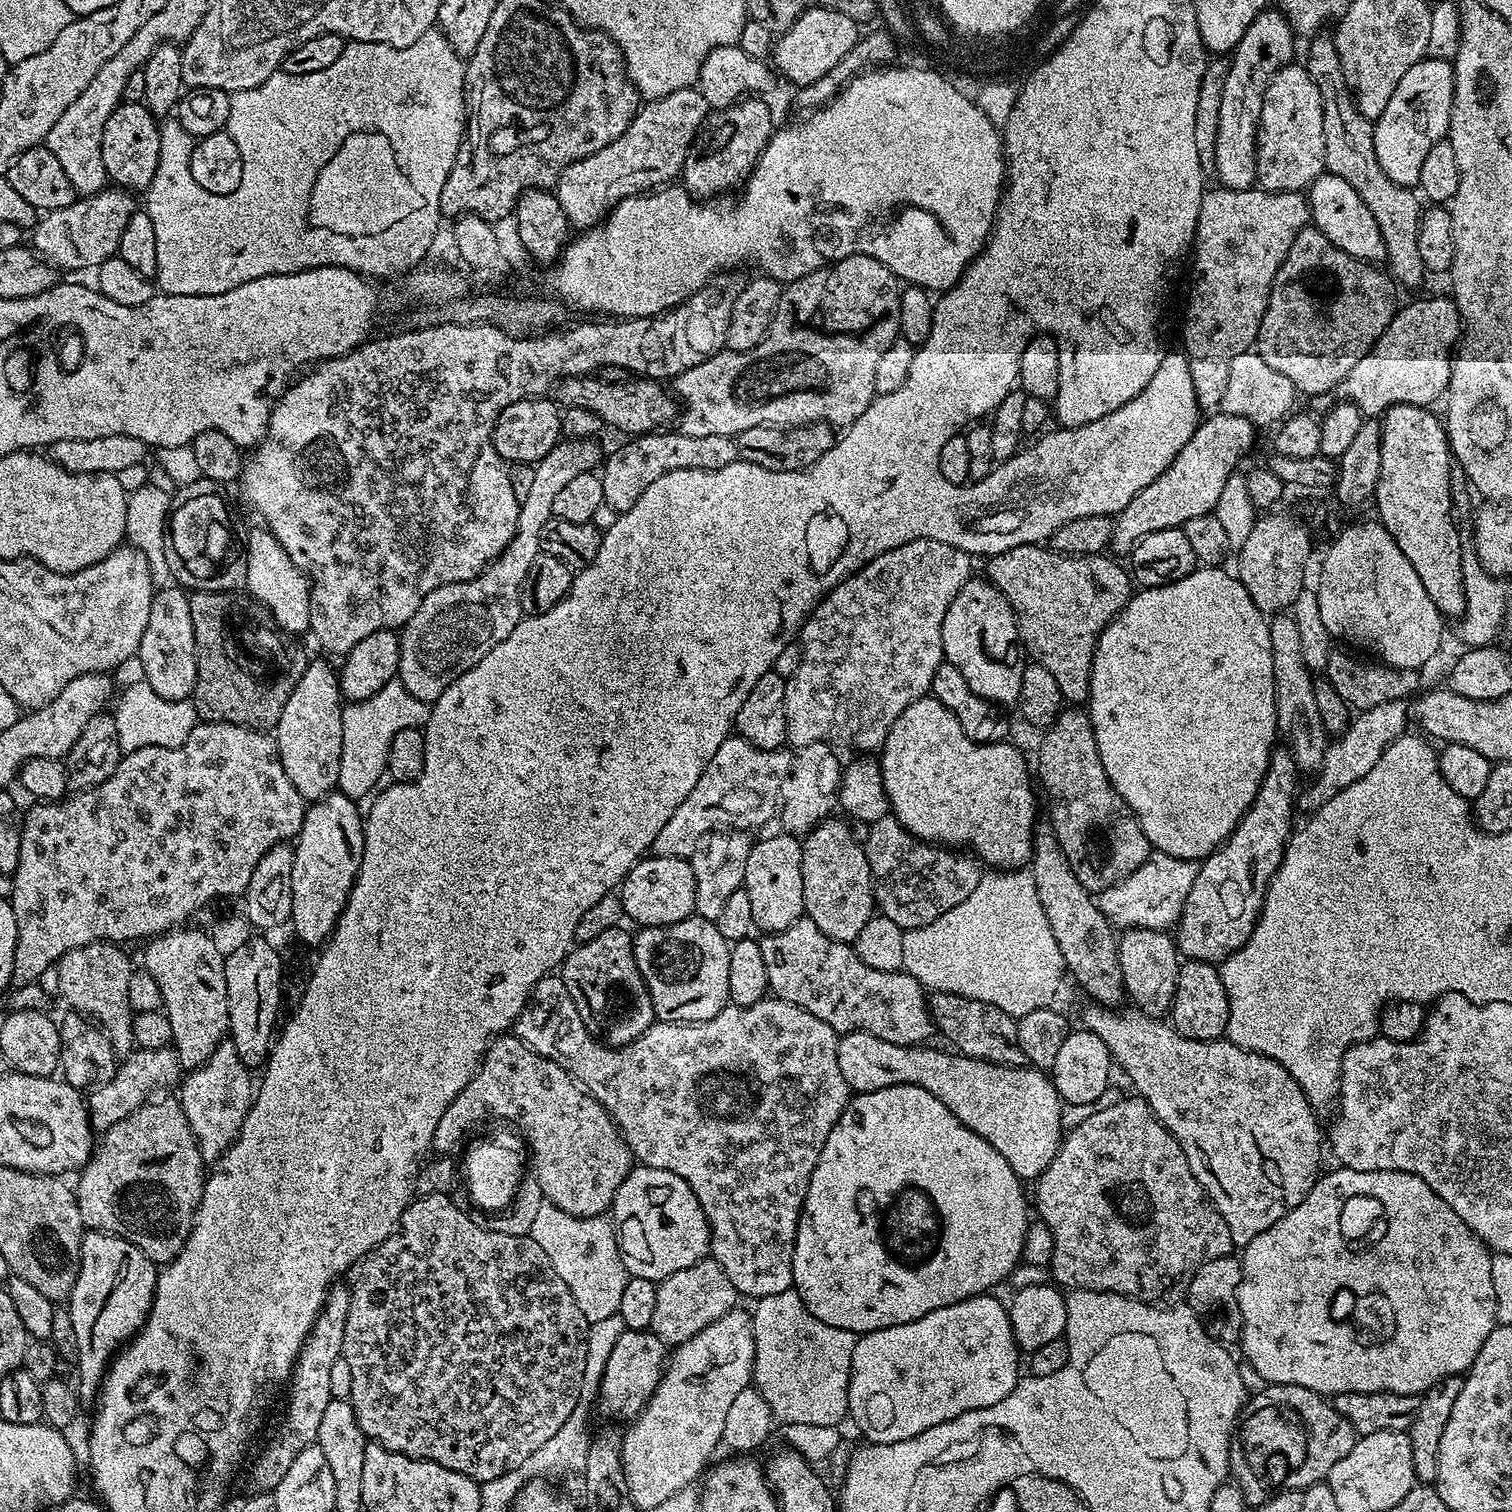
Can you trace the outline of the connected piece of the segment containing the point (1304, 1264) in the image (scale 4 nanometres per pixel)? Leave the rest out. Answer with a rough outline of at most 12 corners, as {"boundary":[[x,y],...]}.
{"boundary":[[1325,1171],[1243,1245],[1248,1364],[1423,1394],[1497,1327],[1422,1178]]}

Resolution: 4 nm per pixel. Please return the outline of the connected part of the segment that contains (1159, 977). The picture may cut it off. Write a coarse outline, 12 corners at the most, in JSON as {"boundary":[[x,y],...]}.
{"boundary":[[1158,928],[1119,937],[1127,999],[1171,1013],[1182,957]]}

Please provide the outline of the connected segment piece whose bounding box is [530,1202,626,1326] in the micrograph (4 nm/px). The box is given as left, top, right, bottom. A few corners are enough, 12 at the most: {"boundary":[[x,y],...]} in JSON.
{"boundary":[[545,1202],[530,1235],[589,1325],[619,1313],[626,1273],[607,1219]]}

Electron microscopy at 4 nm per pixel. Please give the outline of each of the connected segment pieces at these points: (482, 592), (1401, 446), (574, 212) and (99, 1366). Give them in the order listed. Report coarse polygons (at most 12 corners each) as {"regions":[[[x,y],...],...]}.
{"regions":[[[564,438],[504,553],[438,586],[399,633],[398,679],[435,702],[522,619],[554,498],[601,463]],[[1382,417],[1379,523],[1445,617],[1464,615],[1445,425]],[[696,86],[647,101],[562,170],[569,225],[671,185],[710,109]],[[85,1231],[67,1305],[78,1395],[148,1321],[157,1265],[111,1232]]]}

